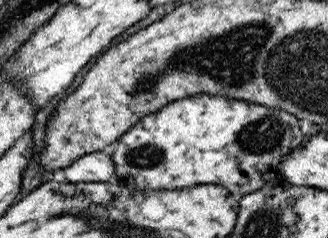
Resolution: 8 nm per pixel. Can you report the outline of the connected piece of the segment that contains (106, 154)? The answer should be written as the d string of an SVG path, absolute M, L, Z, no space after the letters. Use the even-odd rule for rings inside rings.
M109 150L85 154L62 170L69 183L103 183L115 177L115 165Z

